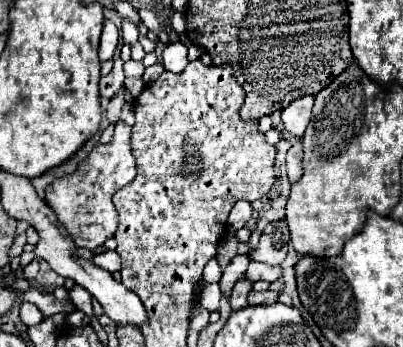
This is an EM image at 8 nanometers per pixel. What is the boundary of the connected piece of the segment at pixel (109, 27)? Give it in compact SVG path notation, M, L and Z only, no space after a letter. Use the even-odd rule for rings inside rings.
M105 20L103 34L101 34L101 46L99 46L99 60L101 62L107 62L113 58L113 52L117 48L117 40L119 40L119 28L111 20Z

